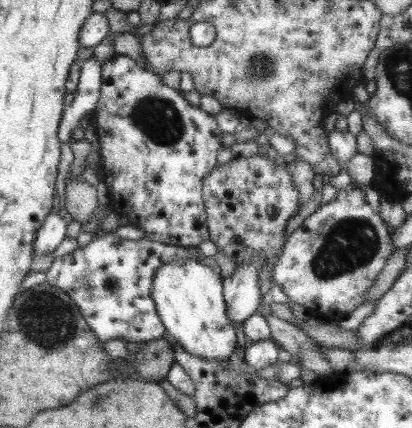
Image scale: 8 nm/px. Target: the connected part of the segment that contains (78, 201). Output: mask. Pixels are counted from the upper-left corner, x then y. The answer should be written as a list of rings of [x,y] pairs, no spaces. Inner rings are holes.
[[[81,178],[65,181],[64,206],[68,219],[85,225],[98,206],[96,190]]]

